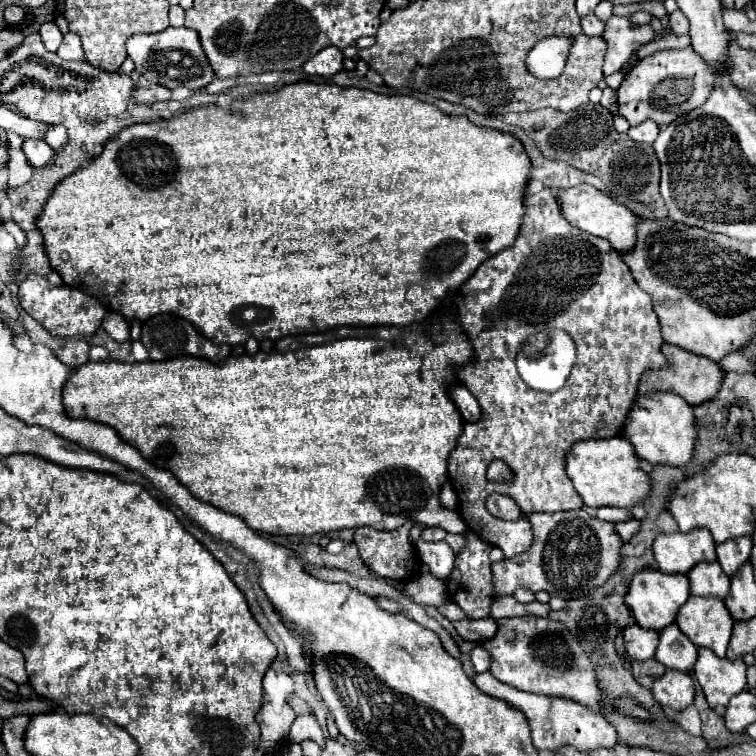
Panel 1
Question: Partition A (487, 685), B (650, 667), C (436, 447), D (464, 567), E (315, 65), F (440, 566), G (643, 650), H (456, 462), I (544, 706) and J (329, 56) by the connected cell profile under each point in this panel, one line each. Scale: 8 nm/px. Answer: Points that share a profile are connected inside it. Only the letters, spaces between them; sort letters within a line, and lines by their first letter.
A I
B
C
D
E J
F
G
H

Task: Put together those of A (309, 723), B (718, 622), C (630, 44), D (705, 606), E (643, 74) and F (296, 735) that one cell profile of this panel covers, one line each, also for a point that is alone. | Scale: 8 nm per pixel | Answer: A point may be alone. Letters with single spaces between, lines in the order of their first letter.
A F
B D
C
E

